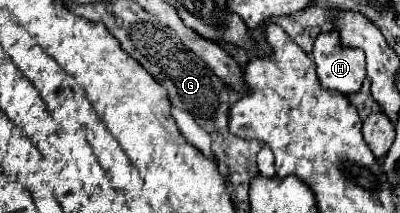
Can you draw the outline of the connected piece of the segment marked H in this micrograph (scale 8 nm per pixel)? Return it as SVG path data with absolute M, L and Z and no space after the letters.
M336 29L318 35L312 57L316 61L322 87L336 89L344 95L360 91L366 77L364 51L340 45L340 35Z

